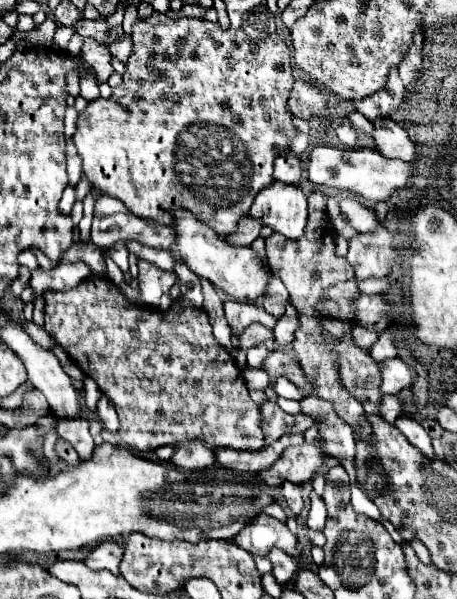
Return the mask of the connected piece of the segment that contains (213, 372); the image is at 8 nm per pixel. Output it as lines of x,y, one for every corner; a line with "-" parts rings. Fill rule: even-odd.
89,277
69,291
47,291
43,329
59,343
65,353
77,361
81,371
95,379
99,389
113,401
119,415
119,437
137,451
155,451
163,445
177,445
189,439
203,439
211,447
233,447
259,451
267,445
261,429
259,405
249,397
241,369
229,351
213,337
209,317
203,309
191,305
185,317
173,317
173,301
169,311
151,311
129,303
119,287
110,281

